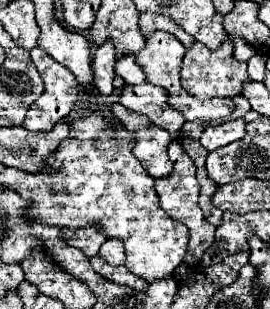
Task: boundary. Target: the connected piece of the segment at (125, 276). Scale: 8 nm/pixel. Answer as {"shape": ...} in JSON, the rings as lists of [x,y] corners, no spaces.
{"shape":[[[100,256],[90,258],[90,264],[92,264],[92,268],[94,268],[100,276],[104,276],[106,280],[110,280],[110,282],[114,282],[114,284],[128,286],[128,288],[138,290],[138,292],[142,292],[142,290],[148,288],[146,280],[138,278],[136,274],[132,274],[126,266],[110,266],[110,264],[106,264]]]}

